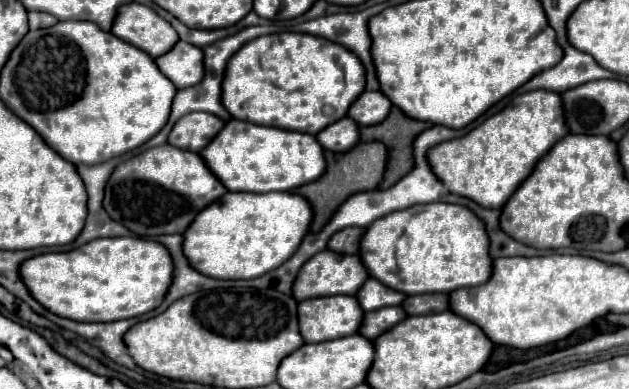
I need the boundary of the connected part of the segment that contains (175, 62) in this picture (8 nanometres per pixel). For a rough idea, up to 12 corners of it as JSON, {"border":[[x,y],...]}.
{"border":[[179,40],[155,62],[177,88],[195,86],[203,50]]}

